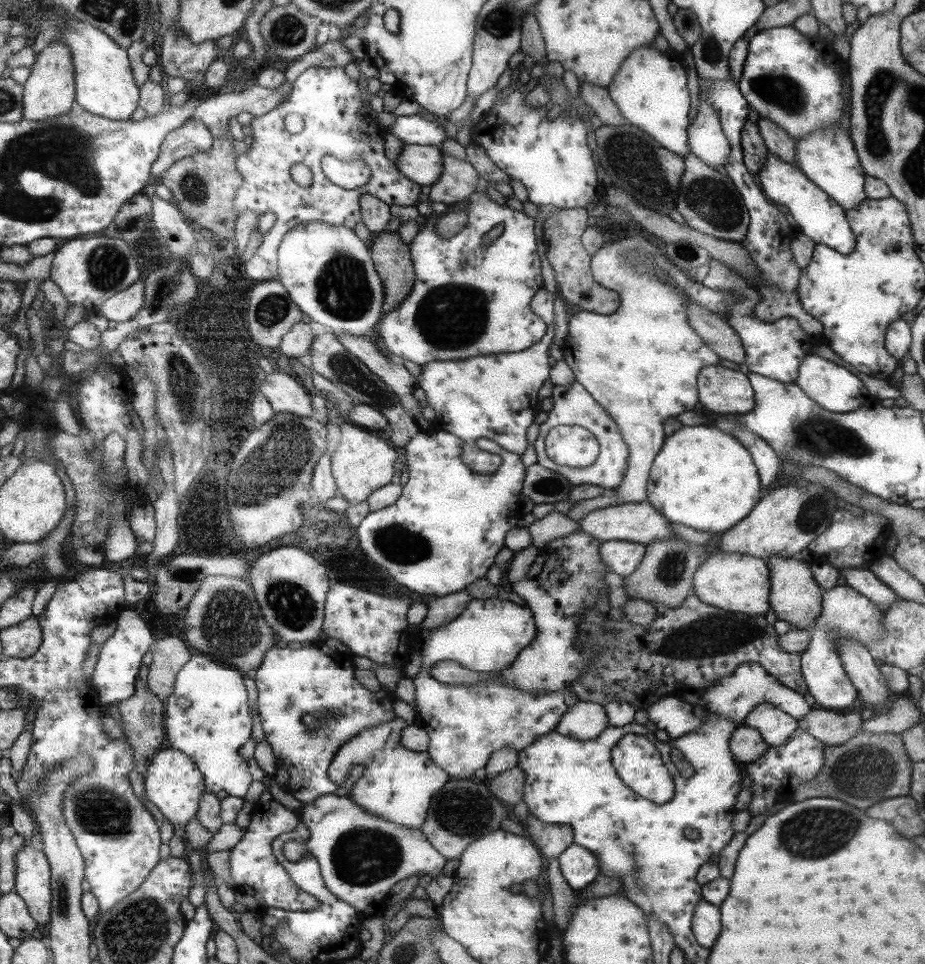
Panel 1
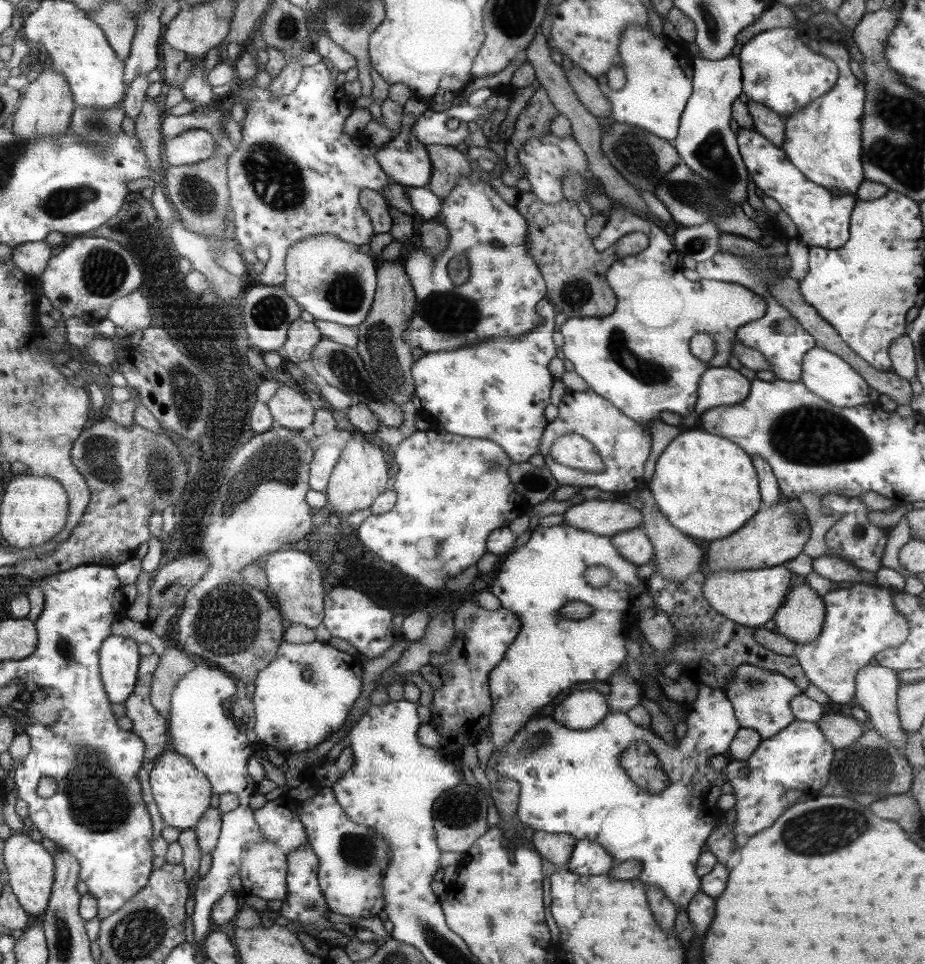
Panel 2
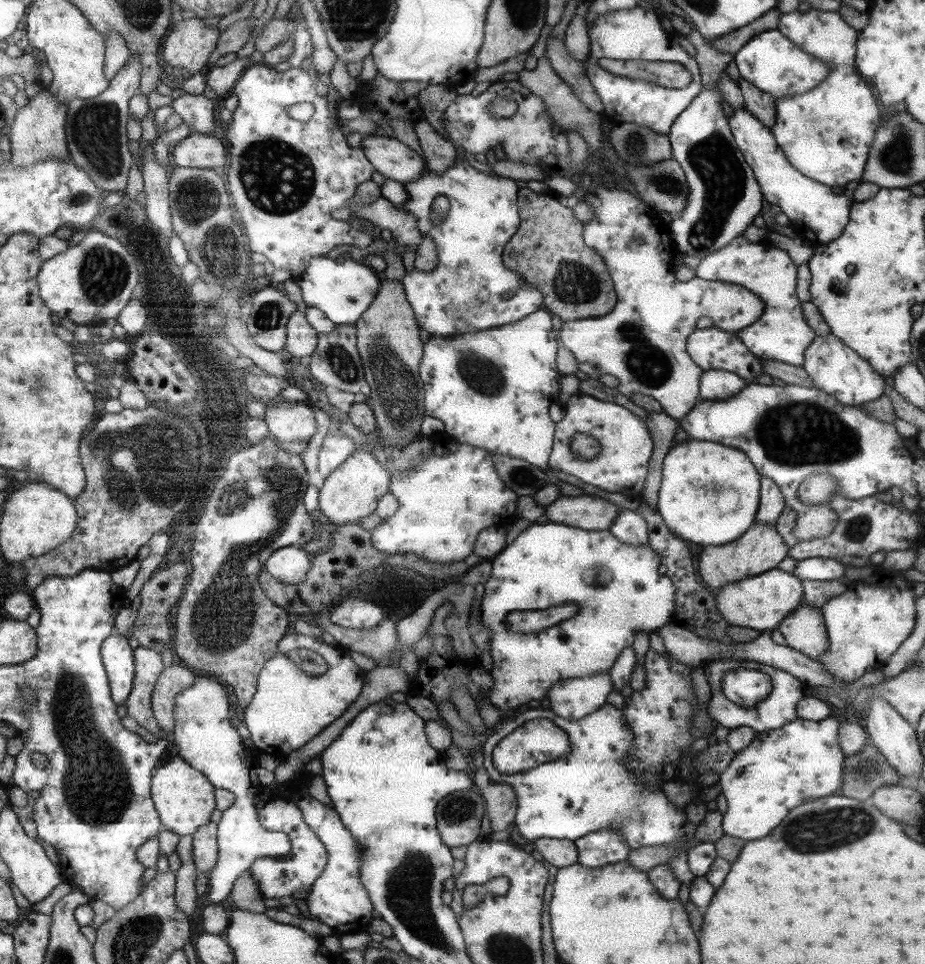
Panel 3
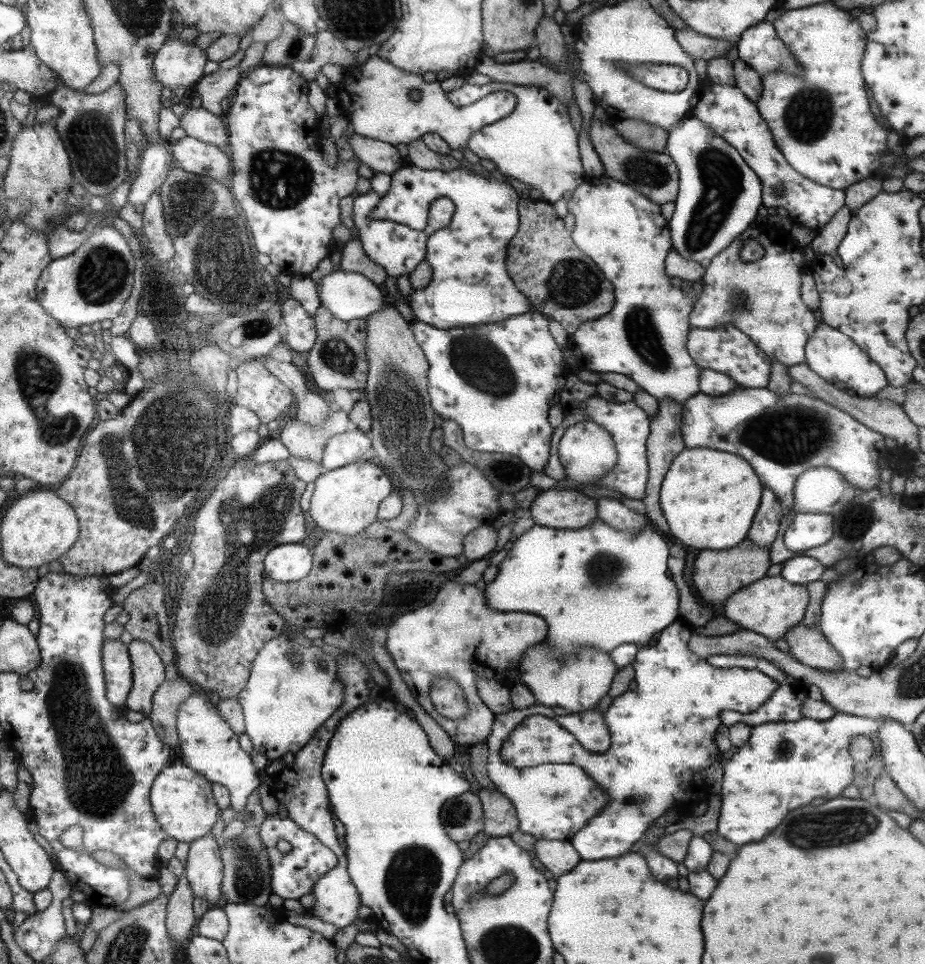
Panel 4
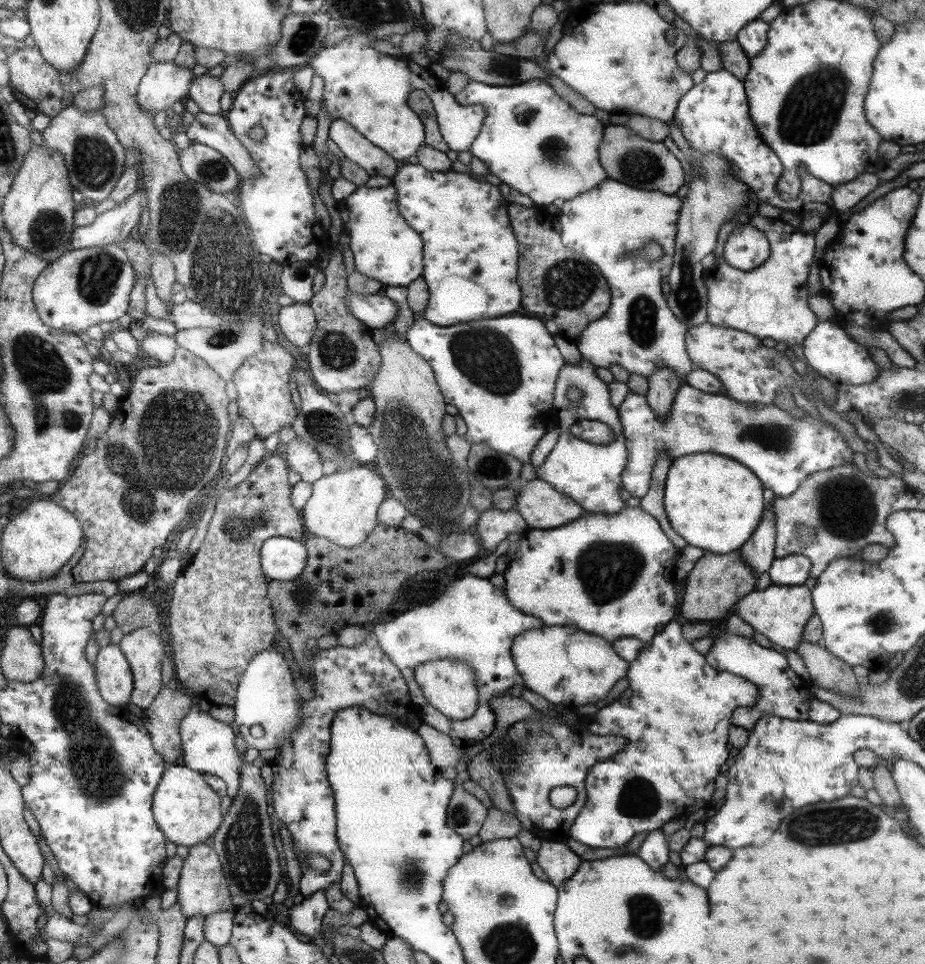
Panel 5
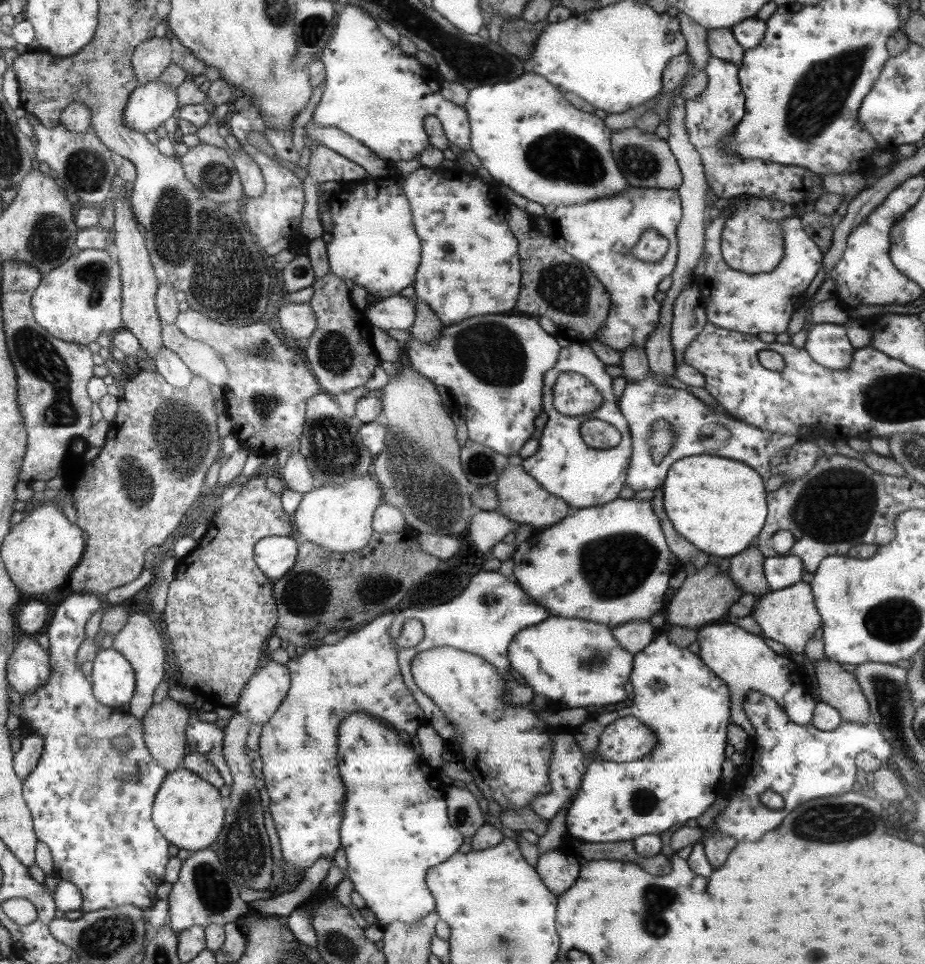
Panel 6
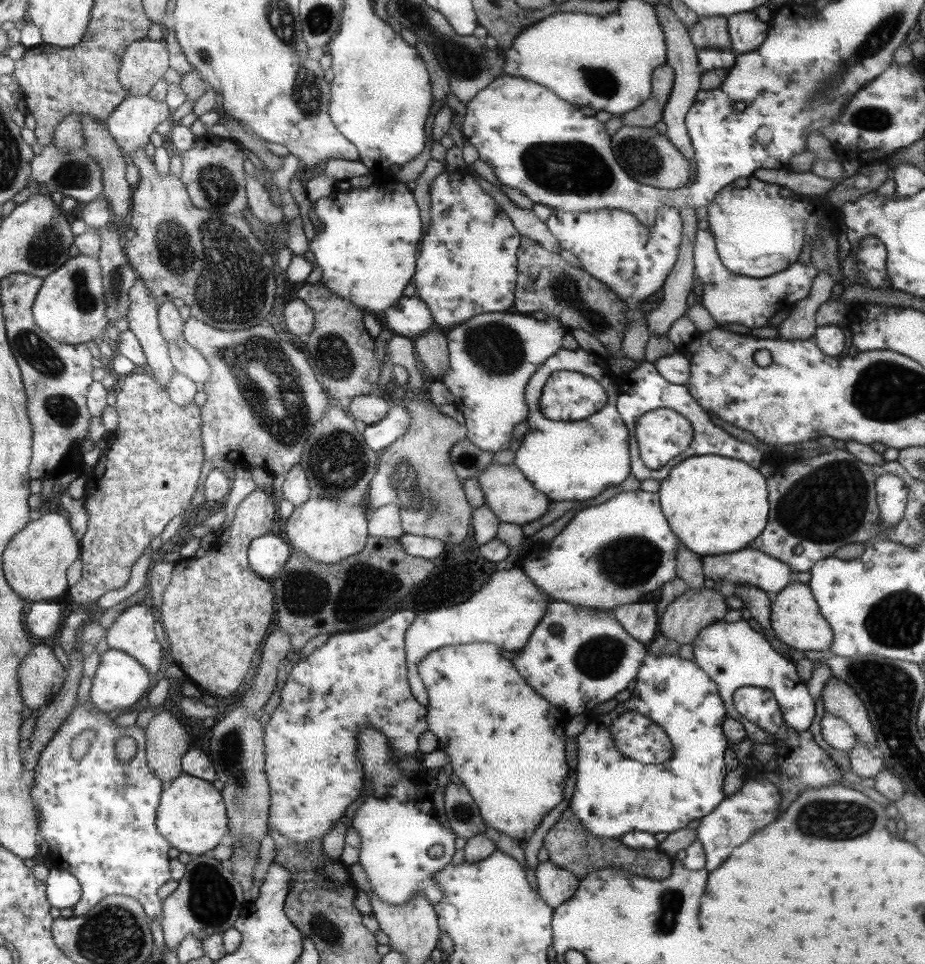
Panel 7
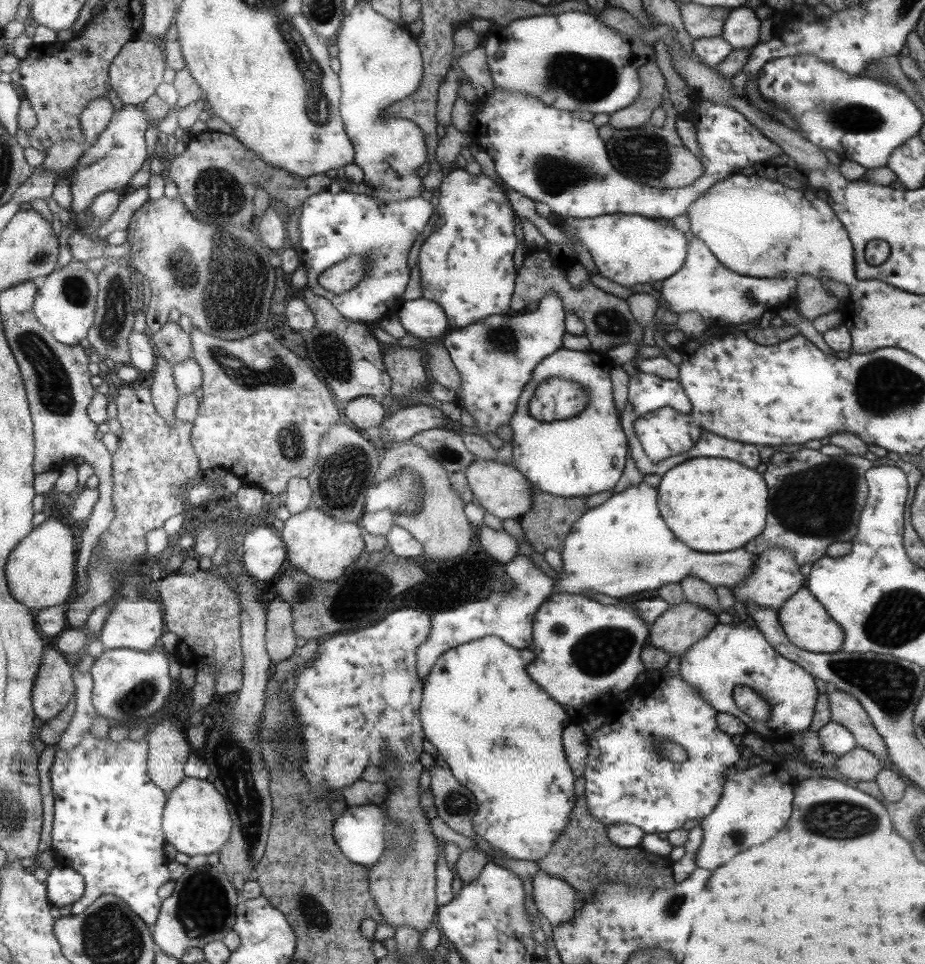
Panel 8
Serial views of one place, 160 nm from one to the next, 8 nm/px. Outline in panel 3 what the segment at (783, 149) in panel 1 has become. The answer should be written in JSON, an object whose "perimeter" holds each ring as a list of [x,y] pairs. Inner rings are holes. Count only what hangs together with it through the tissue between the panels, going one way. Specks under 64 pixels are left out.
{"perimeter":[[[741,77],[738,78],[738,87],[742,94],[743,107],[766,127],[771,128],[775,120],[774,98],[756,89]]]}

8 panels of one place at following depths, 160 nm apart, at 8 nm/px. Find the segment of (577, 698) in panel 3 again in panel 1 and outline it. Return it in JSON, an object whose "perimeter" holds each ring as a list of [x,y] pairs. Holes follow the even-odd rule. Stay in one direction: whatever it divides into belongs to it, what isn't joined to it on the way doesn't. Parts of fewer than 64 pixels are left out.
{"perimeter":[[[575,701],[556,724],[555,730],[564,735],[579,740],[595,738],[606,726],[607,719],[603,705],[594,702]]]}

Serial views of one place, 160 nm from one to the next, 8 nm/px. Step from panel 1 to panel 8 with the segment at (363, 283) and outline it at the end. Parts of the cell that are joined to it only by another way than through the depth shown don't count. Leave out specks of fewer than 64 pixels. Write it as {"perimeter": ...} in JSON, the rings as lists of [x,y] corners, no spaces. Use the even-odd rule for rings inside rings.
{"perimeter":[[[422,296],[404,301],[396,314],[407,334],[415,338],[437,338],[447,330],[449,323],[441,306]]]}

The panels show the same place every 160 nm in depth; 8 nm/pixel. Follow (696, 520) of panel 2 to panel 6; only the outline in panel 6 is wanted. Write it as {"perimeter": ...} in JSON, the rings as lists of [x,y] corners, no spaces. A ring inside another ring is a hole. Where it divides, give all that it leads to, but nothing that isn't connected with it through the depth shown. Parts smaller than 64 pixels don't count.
{"perimeter":[[[697,455],[682,458],[681,462],[675,461],[672,464],[661,486],[662,505],[673,528],[687,542],[691,542],[697,550],[707,553],[711,560],[718,560],[741,553],[763,528],[767,514],[765,489],[761,478],[745,464],[731,462],[716,455]]]}

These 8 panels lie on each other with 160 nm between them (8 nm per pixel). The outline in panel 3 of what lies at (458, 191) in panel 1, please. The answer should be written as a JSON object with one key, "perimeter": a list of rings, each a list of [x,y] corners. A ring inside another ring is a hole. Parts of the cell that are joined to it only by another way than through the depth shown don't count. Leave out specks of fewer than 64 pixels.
{"perimeter":[[[425,119],[417,120],[413,125],[427,172],[443,174],[453,166],[453,161],[457,161],[454,146],[437,134]]]}

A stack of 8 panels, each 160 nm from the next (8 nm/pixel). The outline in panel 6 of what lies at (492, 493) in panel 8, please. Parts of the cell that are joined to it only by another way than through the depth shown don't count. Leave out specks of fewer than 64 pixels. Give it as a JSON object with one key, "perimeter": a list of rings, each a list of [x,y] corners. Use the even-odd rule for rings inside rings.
{"perimeter":[[[507,465],[500,472],[499,477],[496,478],[492,486],[496,492],[497,511],[513,523],[529,524],[534,529],[543,529],[559,522],[571,510],[564,499],[549,494],[521,465]]]}

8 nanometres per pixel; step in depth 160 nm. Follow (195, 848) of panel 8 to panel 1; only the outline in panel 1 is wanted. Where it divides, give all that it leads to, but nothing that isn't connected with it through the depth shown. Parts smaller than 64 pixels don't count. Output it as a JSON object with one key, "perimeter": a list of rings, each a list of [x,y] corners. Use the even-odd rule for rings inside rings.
{"perimeter":[[[166,746],[155,755],[144,777],[146,798],[156,804],[173,826],[185,827],[197,816],[202,794],[205,793],[204,777],[187,754]]]}

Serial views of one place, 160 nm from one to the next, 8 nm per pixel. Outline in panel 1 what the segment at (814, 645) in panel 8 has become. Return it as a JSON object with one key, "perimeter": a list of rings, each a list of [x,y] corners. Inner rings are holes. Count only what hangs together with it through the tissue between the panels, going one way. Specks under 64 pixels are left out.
{"perimeter":[[[715,550],[711,558],[701,560],[694,573],[692,592],[709,606],[747,616],[764,616],[771,609],[769,566],[764,560],[753,556]]]}

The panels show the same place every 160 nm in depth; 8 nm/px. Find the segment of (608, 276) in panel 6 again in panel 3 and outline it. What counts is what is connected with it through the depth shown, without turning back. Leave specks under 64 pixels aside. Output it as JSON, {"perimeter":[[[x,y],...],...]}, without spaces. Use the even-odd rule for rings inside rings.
{"perimeter":[[[599,186],[593,192],[586,193],[580,205],[593,211],[593,220],[582,223],[583,239],[585,246],[595,250],[603,258],[616,291],[616,306],[611,313],[600,317],[562,322],[558,334],[561,344],[573,354],[578,370],[584,372],[589,379],[610,374],[618,380],[616,389],[629,400],[632,392],[652,396],[660,404],[663,413],[681,422],[696,405],[697,396],[700,395],[697,394],[697,386],[700,386],[703,371],[692,361],[687,351],[687,340],[696,329],[696,322],[704,316],[712,322],[713,327],[736,334],[761,316],[764,302],[756,294],[737,284],[705,281],[696,277],[687,282],[677,282],[670,264],[670,258],[675,252],[675,243],[669,238],[671,228],[667,228],[667,224],[649,206],[645,206],[642,200],[637,200],[635,196],[625,192],[625,189]]]}

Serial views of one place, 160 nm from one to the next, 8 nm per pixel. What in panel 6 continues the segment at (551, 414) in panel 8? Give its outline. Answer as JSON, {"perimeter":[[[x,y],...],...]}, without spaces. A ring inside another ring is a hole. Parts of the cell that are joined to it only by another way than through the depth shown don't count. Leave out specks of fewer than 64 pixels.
{"perimeter":[[[560,372],[553,383],[551,406],[563,416],[581,416],[597,410],[604,398],[600,390],[576,372]]]}

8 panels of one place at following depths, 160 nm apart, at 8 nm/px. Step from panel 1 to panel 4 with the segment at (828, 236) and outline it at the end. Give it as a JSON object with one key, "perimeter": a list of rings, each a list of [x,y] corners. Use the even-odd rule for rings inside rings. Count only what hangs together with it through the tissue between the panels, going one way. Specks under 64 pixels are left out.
{"perimeter":[[[703,82],[690,100],[691,108],[687,114],[699,118],[717,137],[724,139],[745,160],[749,169],[763,184],[761,205],[767,208],[783,208],[788,217],[807,228],[822,229],[832,220],[837,210],[844,204],[844,190],[832,190],[831,187],[820,186],[811,179],[801,177],[776,147],[768,123],[760,117],[753,101],[750,101],[739,87]]]}

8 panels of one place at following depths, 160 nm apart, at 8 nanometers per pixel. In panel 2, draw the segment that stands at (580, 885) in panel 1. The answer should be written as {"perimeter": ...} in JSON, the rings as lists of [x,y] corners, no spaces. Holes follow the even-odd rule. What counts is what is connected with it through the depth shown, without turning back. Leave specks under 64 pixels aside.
{"perimeter":[[[587,839],[576,841],[568,869],[578,875],[605,875],[615,865],[612,856],[598,843]]]}

